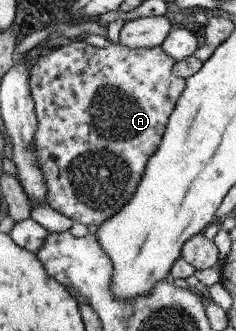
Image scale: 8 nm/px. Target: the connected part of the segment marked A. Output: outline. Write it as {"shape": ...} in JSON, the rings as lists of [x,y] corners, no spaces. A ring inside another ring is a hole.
{"shape":[[[71,41],[41,55],[29,69],[36,116],[33,146],[46,184],[47,204],[83,226],[98,226],[132,196],[185,79],[171,72],[175,61],[160,46],[130,49],[110,44],[98,49]]]}

